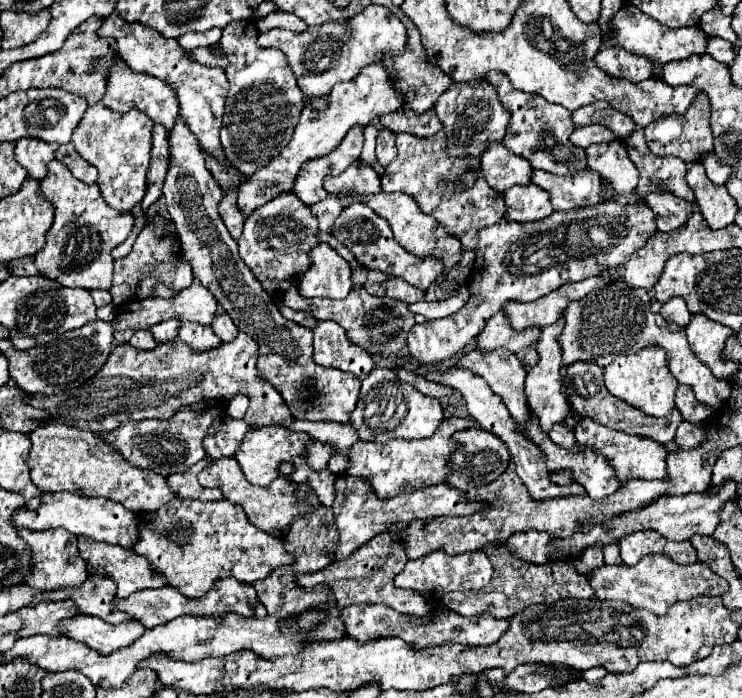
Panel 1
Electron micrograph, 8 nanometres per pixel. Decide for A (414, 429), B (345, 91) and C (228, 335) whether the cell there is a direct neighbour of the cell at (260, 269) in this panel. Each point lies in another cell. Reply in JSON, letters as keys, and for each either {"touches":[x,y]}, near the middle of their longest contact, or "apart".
{"A":"apart","B":{"touches":[268,201]},"C":"apart"}

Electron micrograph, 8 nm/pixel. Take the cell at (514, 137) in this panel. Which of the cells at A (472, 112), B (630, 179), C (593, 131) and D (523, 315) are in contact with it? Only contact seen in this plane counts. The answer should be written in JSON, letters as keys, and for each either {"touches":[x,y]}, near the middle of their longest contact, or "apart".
{"A":{"touches":[502,106]},"B":{"touches":[586,158]},"C":{"touches":[574,144]},"D":"apart"}

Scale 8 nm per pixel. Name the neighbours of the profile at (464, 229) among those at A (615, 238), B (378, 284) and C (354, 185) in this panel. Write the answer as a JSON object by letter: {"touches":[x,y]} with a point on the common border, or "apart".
{"A":{"touches":[483,228]},"B":"apart","C":{"touches":[380,184]}}

